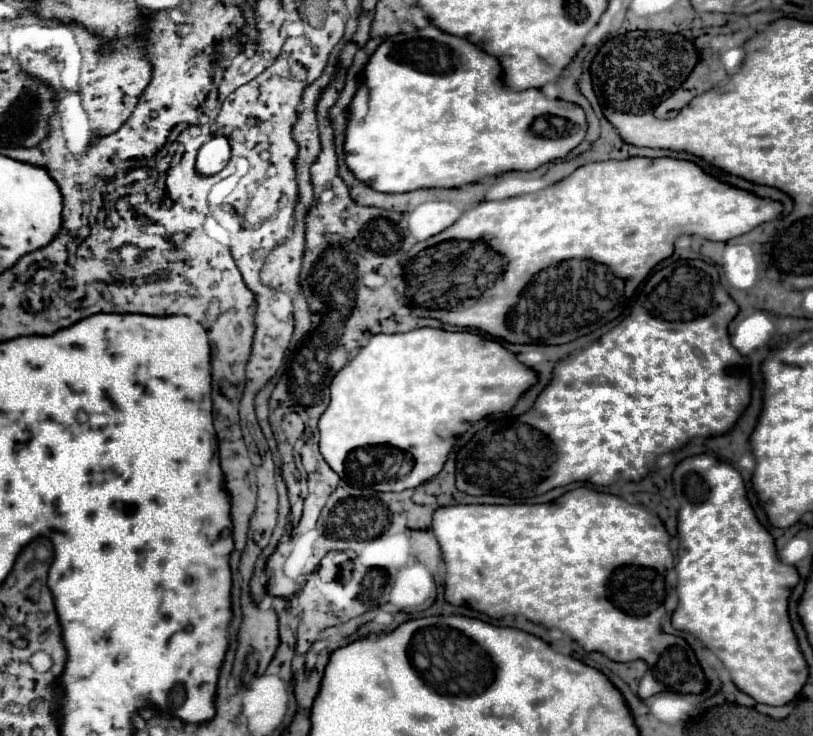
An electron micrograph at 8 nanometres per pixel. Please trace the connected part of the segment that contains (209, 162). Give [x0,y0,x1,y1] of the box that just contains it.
[197,135,231,175]

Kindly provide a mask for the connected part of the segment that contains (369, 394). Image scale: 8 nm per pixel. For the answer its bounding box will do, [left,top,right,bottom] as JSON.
[319,327,537,491]

